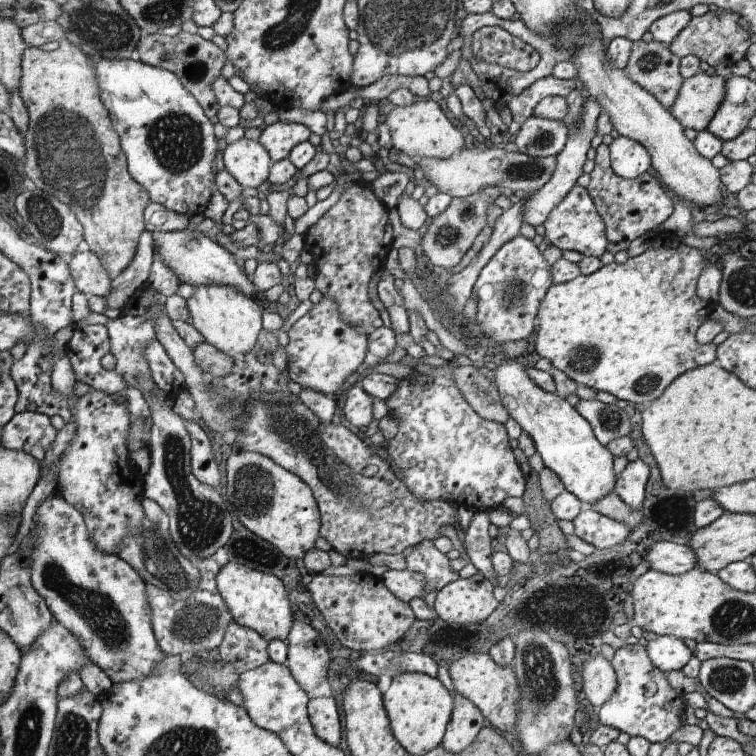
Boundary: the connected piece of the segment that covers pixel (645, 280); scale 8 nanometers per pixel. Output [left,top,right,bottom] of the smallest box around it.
[532,234,717,405]

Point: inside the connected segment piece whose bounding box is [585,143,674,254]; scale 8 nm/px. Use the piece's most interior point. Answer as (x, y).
(631, 208)

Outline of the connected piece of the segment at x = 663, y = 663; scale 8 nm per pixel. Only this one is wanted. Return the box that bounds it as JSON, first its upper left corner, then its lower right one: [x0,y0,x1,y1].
[646,635,693,673]

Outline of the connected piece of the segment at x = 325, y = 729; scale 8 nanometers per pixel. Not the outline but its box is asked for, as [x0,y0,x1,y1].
[308,698,342,747]

